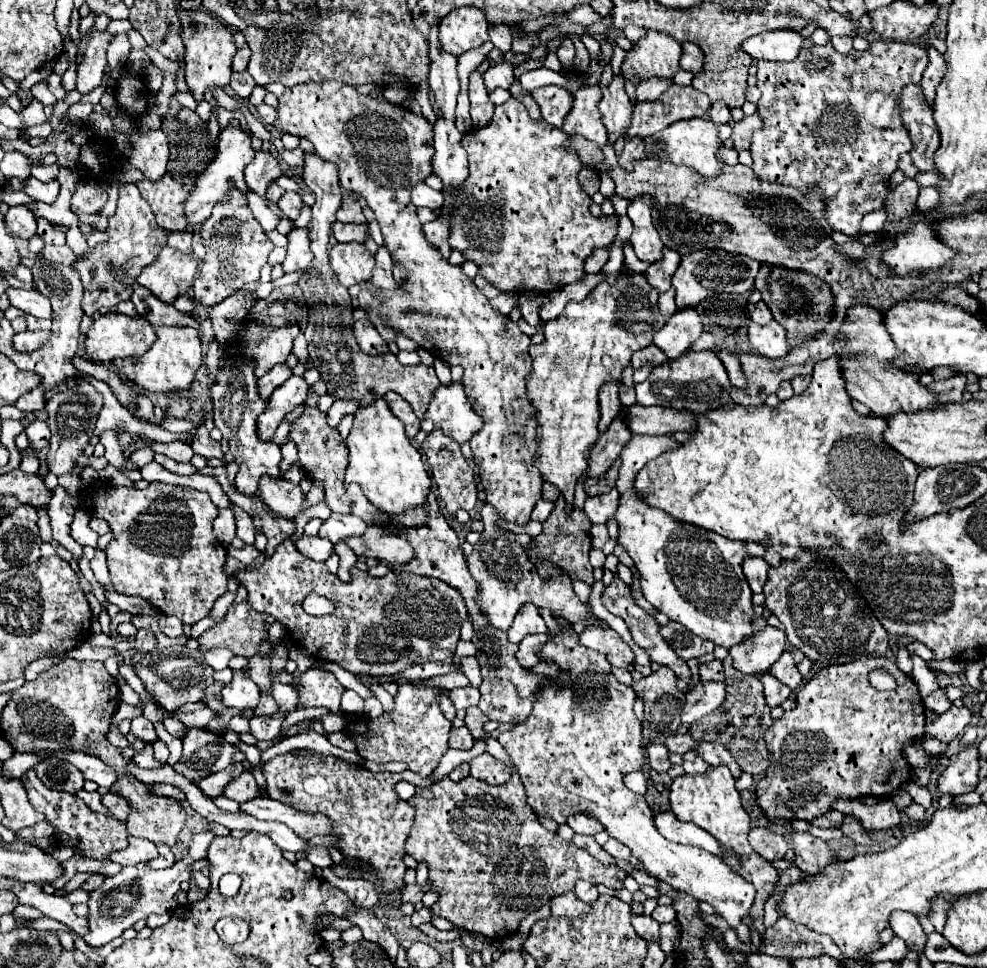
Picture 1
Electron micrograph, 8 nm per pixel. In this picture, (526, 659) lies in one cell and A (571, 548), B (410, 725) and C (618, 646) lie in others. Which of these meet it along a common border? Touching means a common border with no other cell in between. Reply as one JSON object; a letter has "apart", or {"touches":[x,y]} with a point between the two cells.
{"A":"apart","B":"apart","C":"apart"}

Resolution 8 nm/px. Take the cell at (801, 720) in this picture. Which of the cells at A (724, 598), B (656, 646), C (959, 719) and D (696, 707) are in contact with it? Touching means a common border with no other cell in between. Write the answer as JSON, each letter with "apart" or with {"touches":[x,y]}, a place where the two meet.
{"A":"apart","B":"apart","C":{"touches":[924,731]},"D":"apart"}

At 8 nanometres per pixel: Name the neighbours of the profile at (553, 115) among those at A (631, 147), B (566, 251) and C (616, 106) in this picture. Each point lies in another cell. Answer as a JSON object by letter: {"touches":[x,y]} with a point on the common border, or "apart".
{"A":"apart","B":{"touches":[551,124]},"C":"apart"}

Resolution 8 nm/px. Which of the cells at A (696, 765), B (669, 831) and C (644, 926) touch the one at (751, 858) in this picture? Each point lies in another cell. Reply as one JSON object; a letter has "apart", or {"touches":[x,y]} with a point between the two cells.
{"A":{"touches":[698,773]},"B":{"touches":[699,827]},"C":"apart"}

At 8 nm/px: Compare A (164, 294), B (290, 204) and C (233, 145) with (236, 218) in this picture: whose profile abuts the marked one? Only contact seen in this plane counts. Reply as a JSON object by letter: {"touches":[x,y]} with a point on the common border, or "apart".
{"A":{"touches":[195,276]},"B":"apart","C":{"touches":[222,199]}}

